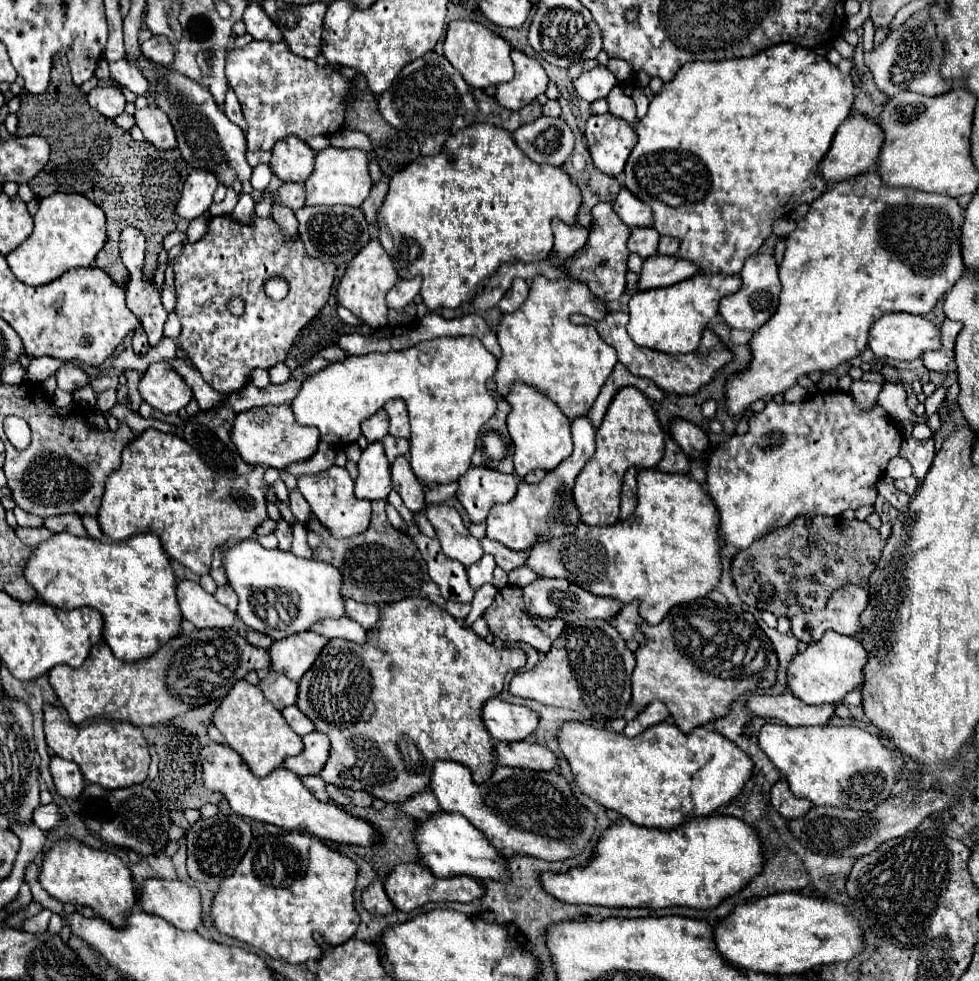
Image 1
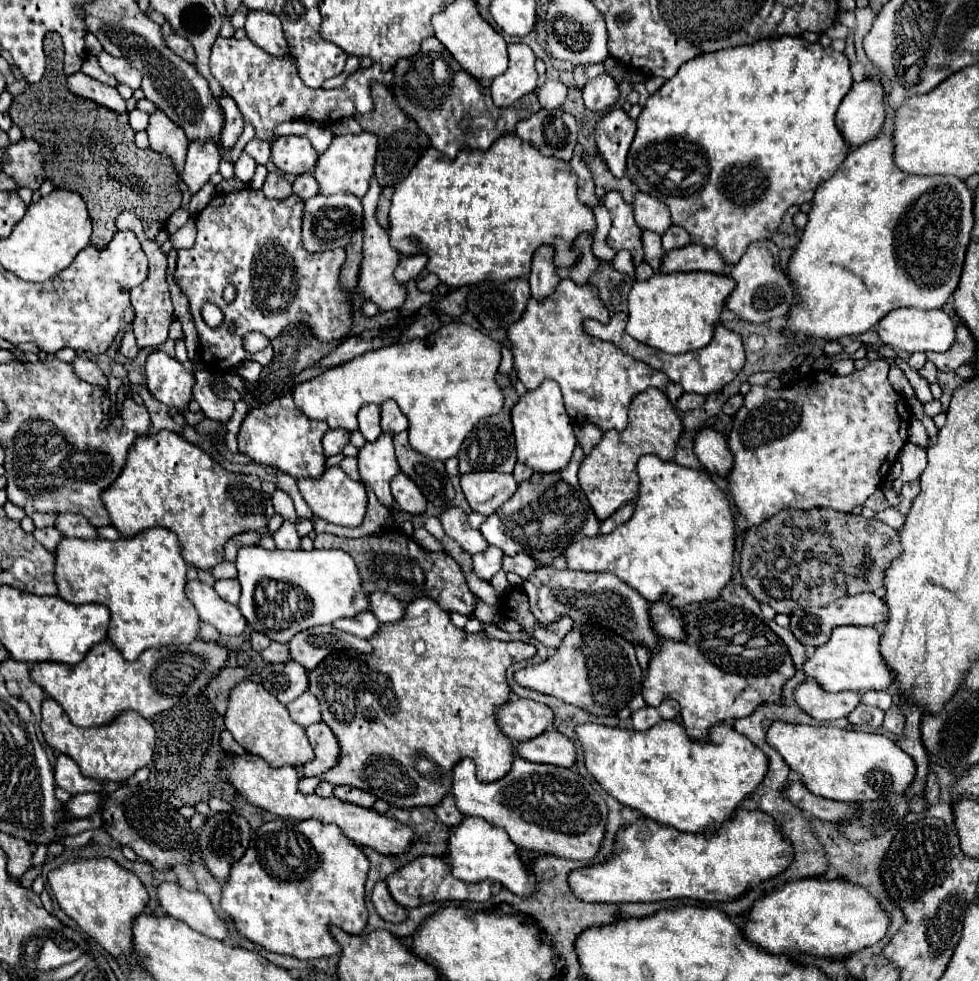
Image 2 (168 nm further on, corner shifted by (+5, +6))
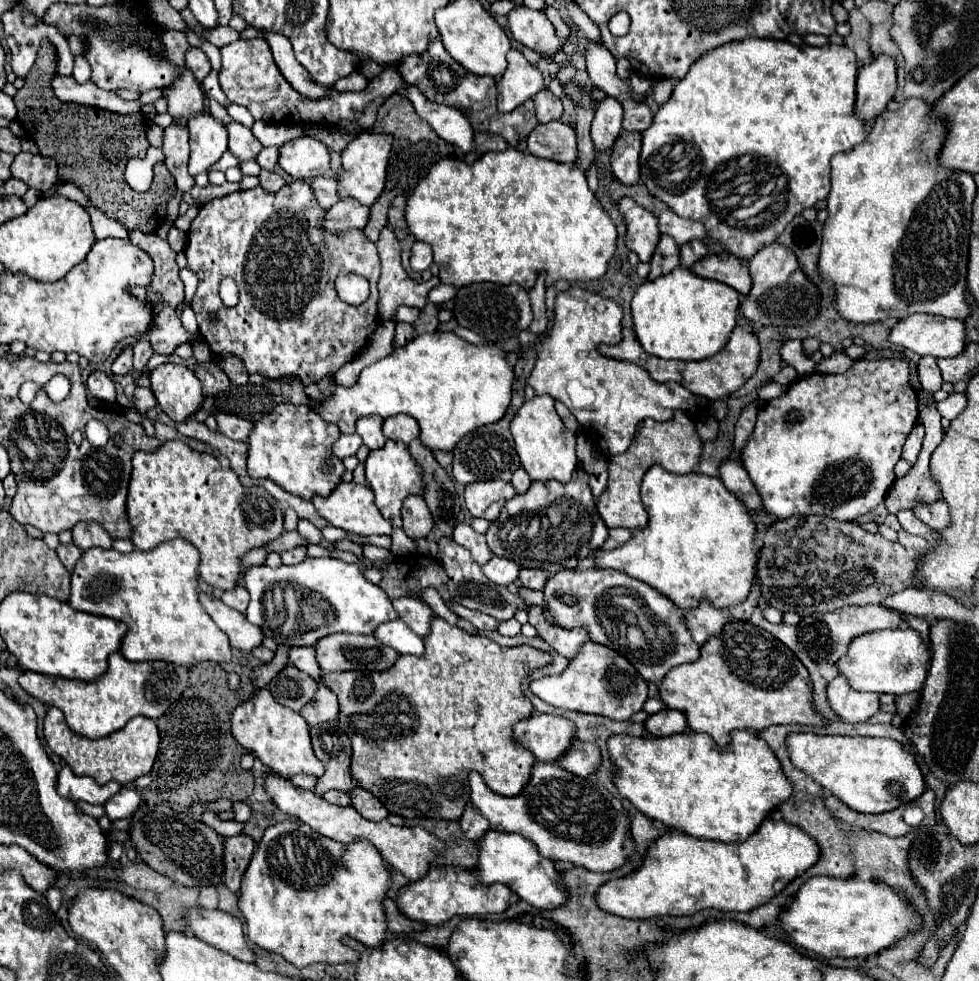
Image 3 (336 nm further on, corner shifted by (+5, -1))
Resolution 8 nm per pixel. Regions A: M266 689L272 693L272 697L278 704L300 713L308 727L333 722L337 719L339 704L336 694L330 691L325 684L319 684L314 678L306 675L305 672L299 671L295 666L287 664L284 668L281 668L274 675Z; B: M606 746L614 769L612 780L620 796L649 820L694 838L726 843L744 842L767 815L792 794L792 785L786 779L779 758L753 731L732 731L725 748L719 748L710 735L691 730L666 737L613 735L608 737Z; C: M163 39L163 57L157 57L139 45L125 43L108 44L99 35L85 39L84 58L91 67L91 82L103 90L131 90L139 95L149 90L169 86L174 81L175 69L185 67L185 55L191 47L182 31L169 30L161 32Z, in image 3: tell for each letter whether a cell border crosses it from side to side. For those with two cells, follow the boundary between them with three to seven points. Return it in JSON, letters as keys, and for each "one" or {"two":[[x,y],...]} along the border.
{"A":{"two":[[319,684],[312,698],[299,712]]},"B":"one","C":"one"}

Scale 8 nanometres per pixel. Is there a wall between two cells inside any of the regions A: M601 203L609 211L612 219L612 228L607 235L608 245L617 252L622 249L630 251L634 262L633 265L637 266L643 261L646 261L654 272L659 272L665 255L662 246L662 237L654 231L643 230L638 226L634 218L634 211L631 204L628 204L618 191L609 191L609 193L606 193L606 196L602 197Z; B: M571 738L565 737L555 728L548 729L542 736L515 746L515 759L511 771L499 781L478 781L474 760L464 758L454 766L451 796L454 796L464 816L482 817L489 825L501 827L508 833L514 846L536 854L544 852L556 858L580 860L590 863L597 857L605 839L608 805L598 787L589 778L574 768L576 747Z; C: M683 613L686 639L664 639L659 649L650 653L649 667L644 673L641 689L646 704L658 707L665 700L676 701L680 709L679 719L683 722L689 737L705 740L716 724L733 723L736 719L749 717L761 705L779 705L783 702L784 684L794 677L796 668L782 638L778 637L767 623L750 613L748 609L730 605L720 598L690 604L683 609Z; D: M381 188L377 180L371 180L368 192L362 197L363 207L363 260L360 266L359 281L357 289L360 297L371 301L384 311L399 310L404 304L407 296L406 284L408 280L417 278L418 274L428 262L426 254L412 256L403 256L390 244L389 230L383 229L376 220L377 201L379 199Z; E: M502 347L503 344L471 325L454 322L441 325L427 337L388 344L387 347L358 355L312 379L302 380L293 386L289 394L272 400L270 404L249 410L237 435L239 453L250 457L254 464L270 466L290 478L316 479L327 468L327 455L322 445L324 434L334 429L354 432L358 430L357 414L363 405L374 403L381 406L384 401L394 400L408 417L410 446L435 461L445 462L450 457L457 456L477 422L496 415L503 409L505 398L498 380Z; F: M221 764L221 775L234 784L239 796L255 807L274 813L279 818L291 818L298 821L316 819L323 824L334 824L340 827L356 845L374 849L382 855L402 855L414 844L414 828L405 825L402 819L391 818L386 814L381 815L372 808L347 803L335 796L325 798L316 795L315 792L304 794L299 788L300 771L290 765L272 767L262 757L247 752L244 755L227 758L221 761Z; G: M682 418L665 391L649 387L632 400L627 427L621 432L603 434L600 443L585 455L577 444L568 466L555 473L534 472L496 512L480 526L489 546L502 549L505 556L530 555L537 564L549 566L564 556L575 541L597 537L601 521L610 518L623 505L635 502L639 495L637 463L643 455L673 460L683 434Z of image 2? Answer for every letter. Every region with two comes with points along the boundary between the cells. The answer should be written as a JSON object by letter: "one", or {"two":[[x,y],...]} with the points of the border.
{"A":{"two":[[643,230],[641,243],[645,260]]},"B":{"two":[[516,755],[532,762],[573,767]]},"C":"one","D":{"two":[[402,255],[395,266],[393,275],[404,284]]},"E":{"two":[[291,393],[295,404],[301,410],[310,418],[322,420],[330,429]]},"F":"one","G":{"two":[[585,455],[578,470],[578,481],[593,513],[600,521]]}}

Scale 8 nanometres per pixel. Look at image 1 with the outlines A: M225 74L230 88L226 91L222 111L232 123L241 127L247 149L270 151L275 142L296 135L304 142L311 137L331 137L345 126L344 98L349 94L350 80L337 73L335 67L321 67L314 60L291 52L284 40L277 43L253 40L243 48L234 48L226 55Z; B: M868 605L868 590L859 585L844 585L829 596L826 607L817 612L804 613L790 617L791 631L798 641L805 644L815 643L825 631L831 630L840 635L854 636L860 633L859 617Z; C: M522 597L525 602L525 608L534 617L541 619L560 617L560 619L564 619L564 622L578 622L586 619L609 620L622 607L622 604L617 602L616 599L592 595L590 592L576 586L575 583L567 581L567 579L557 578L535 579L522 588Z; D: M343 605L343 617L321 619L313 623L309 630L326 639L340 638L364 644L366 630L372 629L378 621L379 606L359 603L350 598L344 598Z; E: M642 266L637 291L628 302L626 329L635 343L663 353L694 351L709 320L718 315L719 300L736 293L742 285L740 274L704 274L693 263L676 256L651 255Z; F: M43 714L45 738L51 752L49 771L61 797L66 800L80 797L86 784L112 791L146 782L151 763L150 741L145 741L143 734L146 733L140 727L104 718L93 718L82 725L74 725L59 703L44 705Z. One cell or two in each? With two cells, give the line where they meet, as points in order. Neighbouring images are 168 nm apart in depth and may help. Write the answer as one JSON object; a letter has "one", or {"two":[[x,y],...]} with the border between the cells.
{"A":{"two":[[230,88],[236,96],[245,122],[244,131]]},"B":"one","C":"one","D":{"two":[[344,616],[355,620],[366,629]]},"E":{"two":[[699,272],[697,271],[691,276],[667,286],[637,291]]},"F":{"two":[[51,755],[72,760],[78,766],[86,783]]}}

